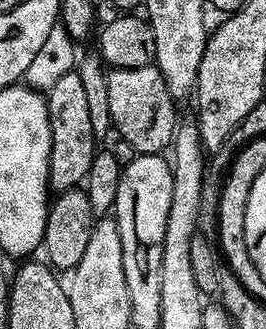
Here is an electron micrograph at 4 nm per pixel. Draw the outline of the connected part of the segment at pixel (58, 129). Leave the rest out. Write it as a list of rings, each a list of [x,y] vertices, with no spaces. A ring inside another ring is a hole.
[[[71,72],[59,77],[58,82],[46,92],[48,119],[50,120],[50,160],[48,184],[53,191],[77,189],[88,177],[90,164],[98,149],[98,139],[90,124],[90,108],[86,100],[86,87],[79,73]]]

